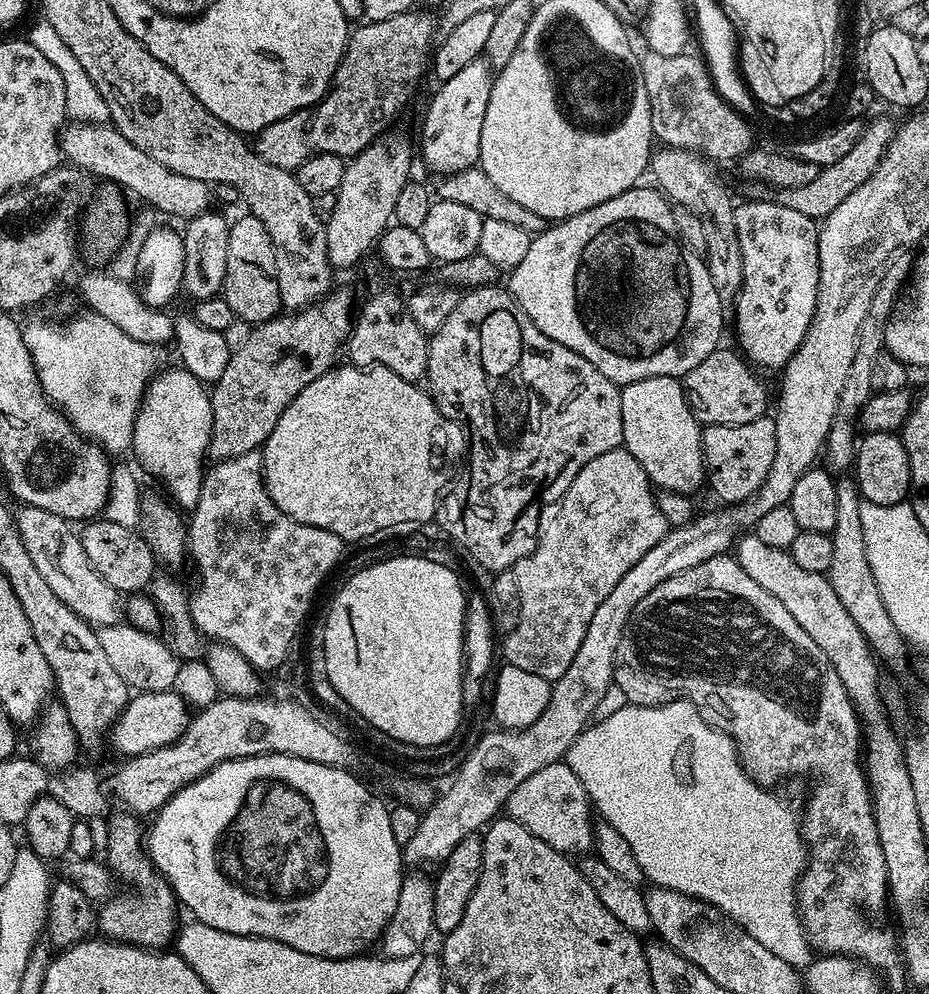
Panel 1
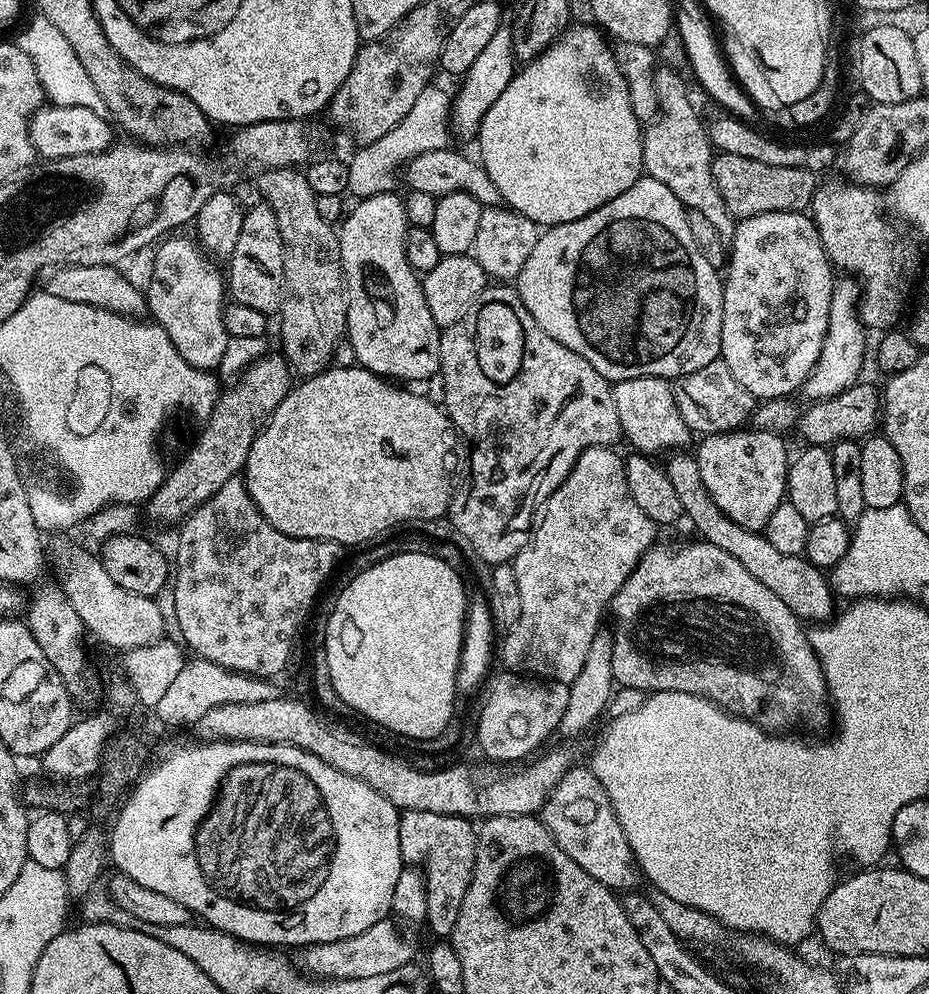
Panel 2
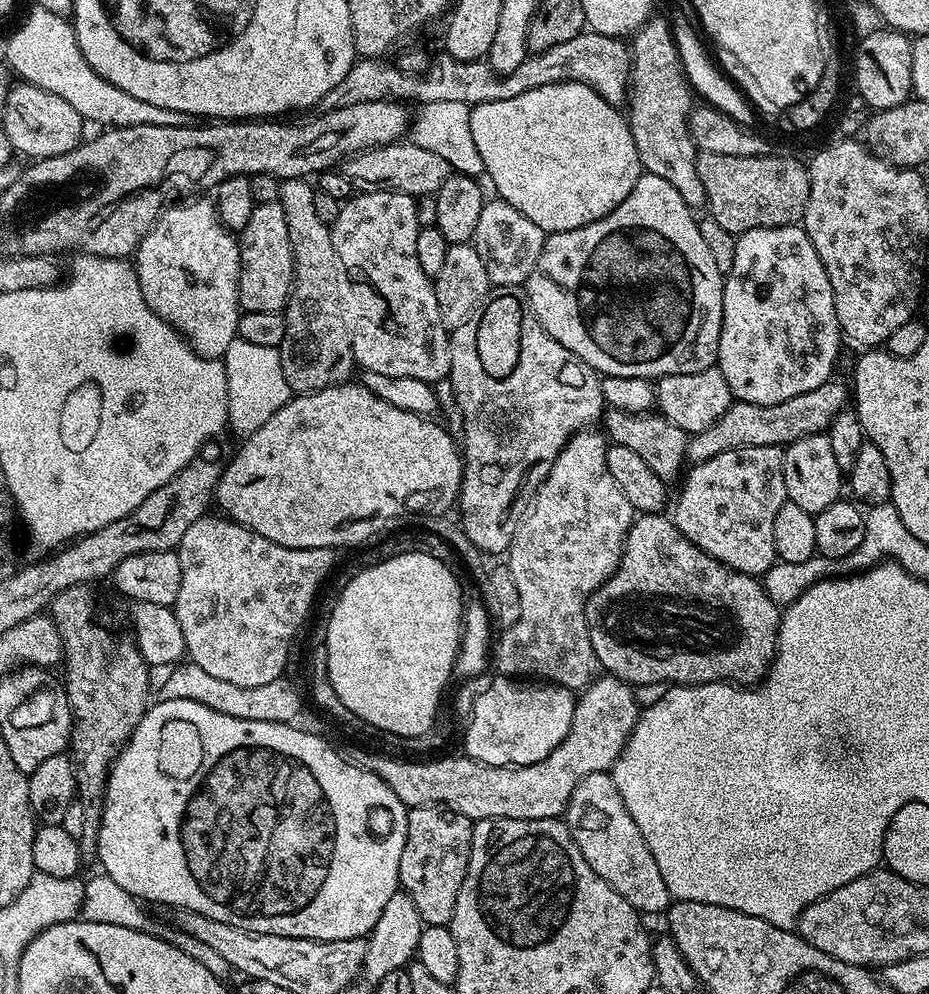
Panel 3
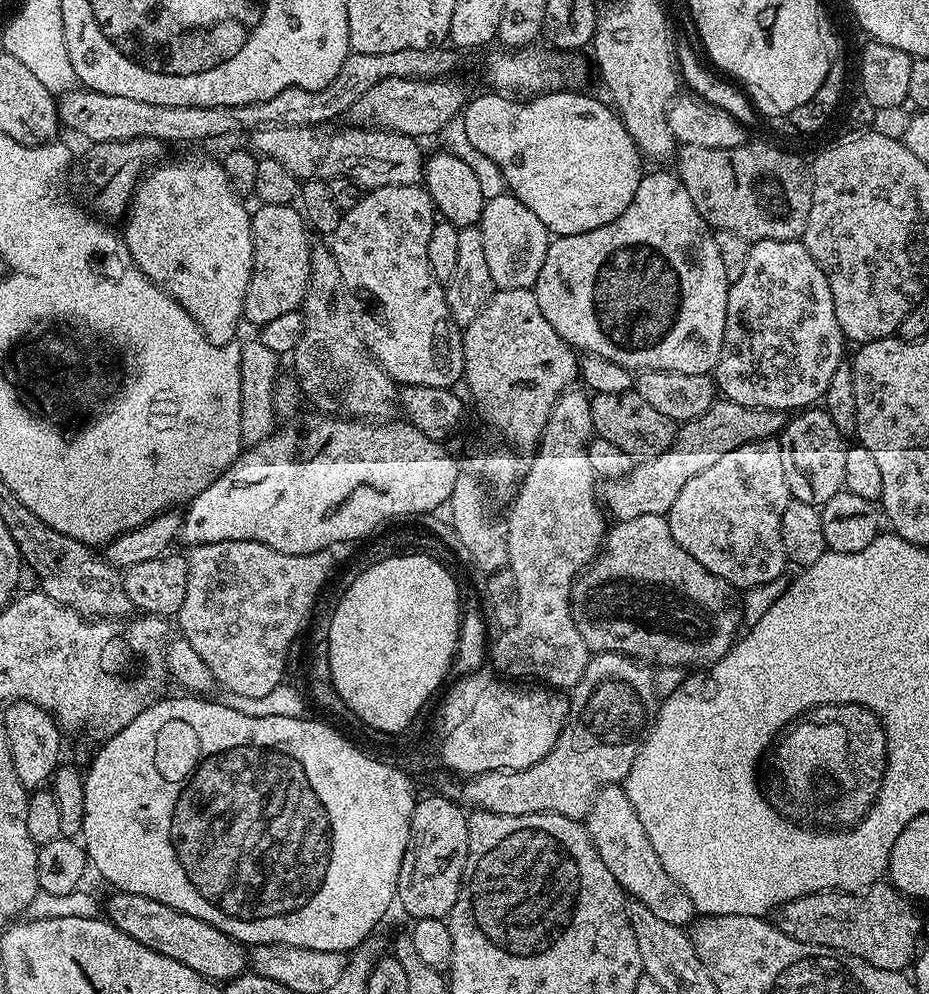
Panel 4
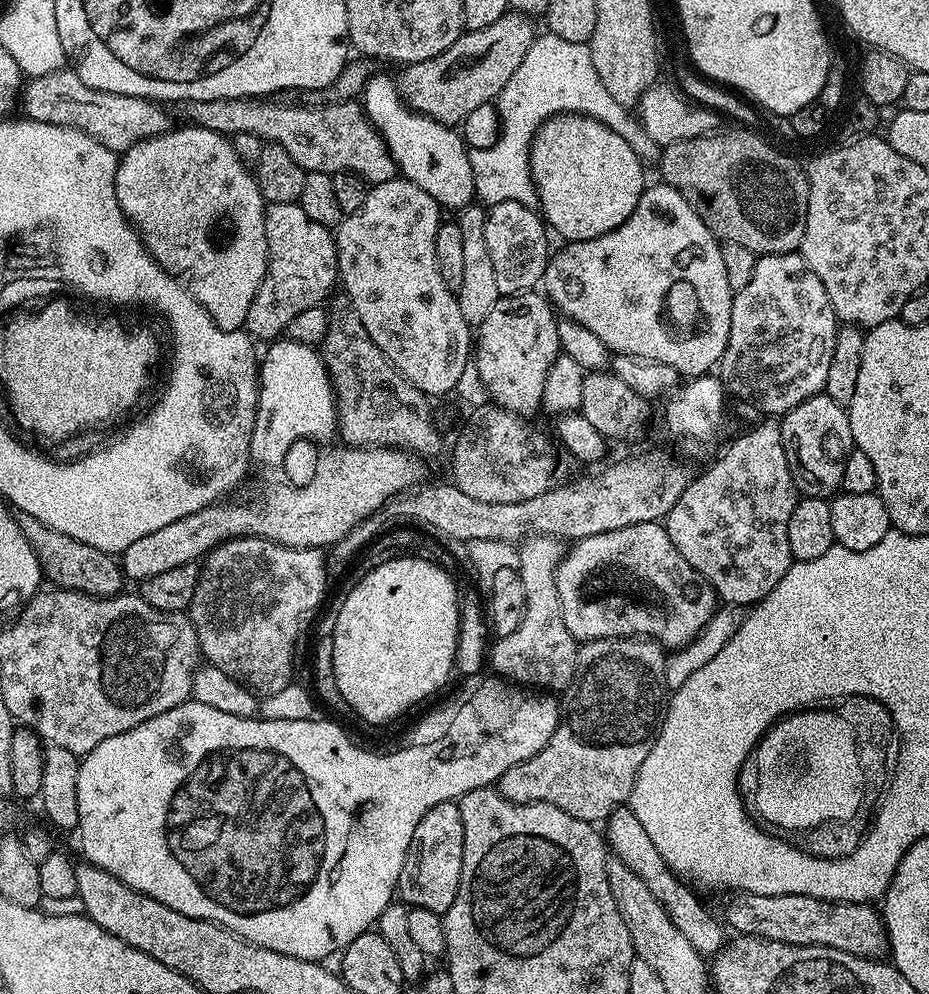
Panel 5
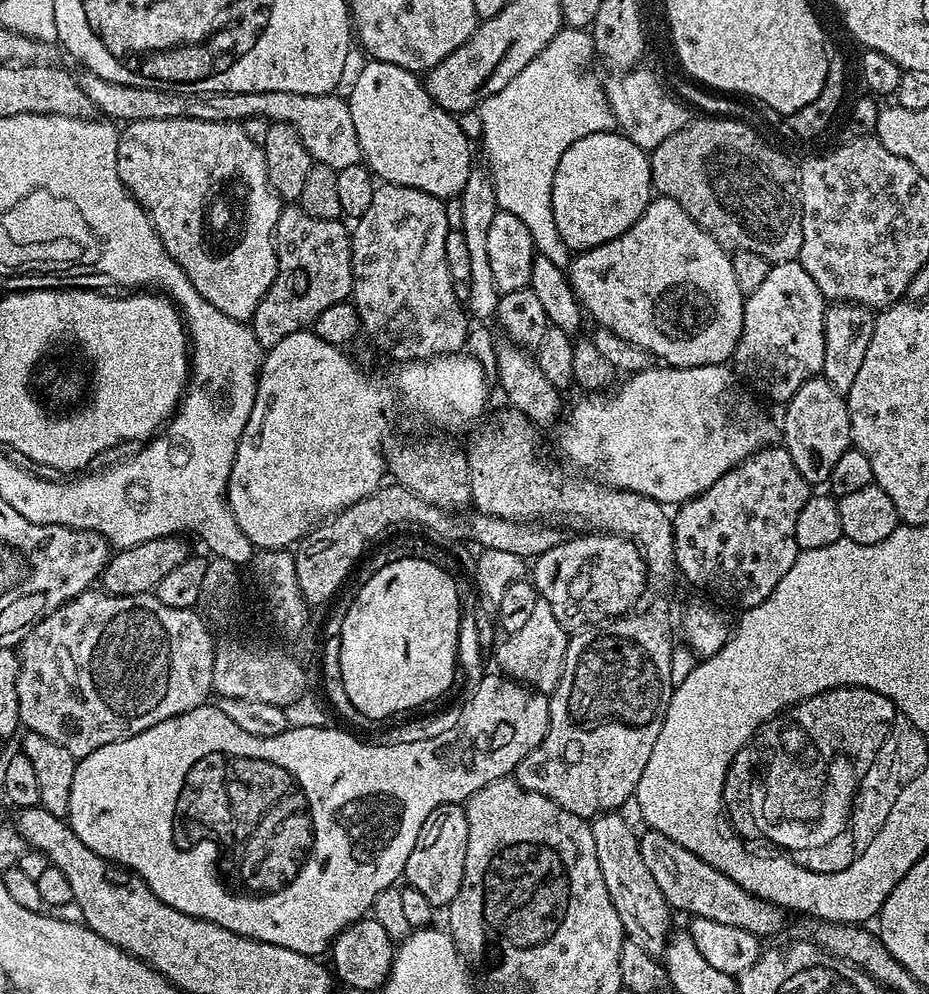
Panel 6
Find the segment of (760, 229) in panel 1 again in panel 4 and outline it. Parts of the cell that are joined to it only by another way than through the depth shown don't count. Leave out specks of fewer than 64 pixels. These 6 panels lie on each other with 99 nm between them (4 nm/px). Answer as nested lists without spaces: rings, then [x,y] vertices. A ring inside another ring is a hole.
[[[803,239],[799,240],[757,240],[749,247],[746,254],[746,267],[738,282],[728,285],[728,301],[726,302],[726,330],[720,351],[720,361],[714,369],[716,387],[722,393],[723,399],[733,400],[742,406],[755,408],[772,408],[776,412],[787,413],[791,410],[803,410],[817,402],[823,401],[824,392],[830,386],[830,378],[834,378],[834,370],[845,359],[844,347],[846,341],[838,326],[838,314],[834,314],[834,298],[830,294],[830,282],[826,282],[826,274],[822,274],[822,266],[814,262],[810,250],[806,250]]]

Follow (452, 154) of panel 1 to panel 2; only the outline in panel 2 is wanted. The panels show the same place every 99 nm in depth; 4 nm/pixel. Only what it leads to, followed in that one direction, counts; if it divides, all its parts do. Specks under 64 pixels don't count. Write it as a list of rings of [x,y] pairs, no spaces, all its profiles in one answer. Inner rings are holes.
[[[502,26],[495,32],[494,38],[478,54],[474,66],[465,72],[459,81],[460,89],[452,96],[452,115],[450,117],[450,132],[453,137],[460,140],[468,140],[479,137],[480,127],[486,118],[486,110],[498,102],[502,90],[510,86],[513,76],[518,71],[518,61],[512,54],[512,30],[511,27]]]

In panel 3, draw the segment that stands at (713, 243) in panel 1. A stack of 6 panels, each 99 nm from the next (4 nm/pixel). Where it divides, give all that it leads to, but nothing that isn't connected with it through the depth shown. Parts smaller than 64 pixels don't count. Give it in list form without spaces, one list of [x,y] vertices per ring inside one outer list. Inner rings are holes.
[[[659,14],[653,15],[631,37],[630,51],[632,79],[626,119],[638,150],[640,167],[658,178],[666,178],[666,182],[682,194],[682,202],[686,202],[689,208],[703,209],[706,190],[702,186],[702,178],[698,176],[698,149],[688,129],[688,115],[694,107],[694,91],[683,70],[669,21]]]

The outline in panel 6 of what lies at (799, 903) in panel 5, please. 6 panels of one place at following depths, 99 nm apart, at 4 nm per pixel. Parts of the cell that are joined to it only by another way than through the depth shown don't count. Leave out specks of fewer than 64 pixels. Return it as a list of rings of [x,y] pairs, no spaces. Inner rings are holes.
[[[651,830],[645,833],[640,836],[642,862],[646,862],[650,874],[654,874],[654,882],[658,882],[658,890],[662,890],[669,908],[677,913],[688,912],[689,917],[701,916],[722,922],[722,926],[738,926],[761,938],[776,936],[783,930],[785,909],[750,894],[738,886],[738,882],[698,858],[696,852],[686,850],[686,846],[678,846],[678,842],[666,838],[666,834]]]

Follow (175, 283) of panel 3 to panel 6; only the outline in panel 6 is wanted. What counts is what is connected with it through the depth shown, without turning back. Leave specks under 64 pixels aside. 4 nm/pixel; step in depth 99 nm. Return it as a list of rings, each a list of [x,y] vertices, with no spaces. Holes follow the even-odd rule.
[[[162,118],[161,120],[143,120],[133,124],[125,123],[118,142],[118,178],[122,178],[129,194],[144,207],[144,212],[150,218],[158,238],[162,238],[162,246],[166,246],[166,254],[170,254],[170,258],[174,258],[174,262],[178,262],[178,266],[182,266],[191,288],[198,290],[198,294],[202,294],[202,298],[206,298],[206,302],[210,302],[210,306],[214,306],[214,310],[222,310],[222,314],[226,314],[226,318],[251,321],[254,310],[258,310],[258,302],[262,302],[262,298],[270,290],[276,277],[276,267],[278,266],[276,227],[282,201],[268,181],[266,154],[263,147],[250,139],[242,124],[231,120],[198,122],[190,118]]]

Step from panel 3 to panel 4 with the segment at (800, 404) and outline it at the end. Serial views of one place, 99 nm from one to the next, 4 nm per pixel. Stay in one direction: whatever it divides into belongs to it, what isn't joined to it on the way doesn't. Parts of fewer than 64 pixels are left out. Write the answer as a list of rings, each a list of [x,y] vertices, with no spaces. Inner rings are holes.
[[[721,399],[697,420],[681,423],[674,442],[661,456],[637,463],[625,479],[609,483],[608,493],[602,496],[603,503],[611,515],[612,512],[616,515],[617,521],[638,518],[642,514],[667,517],[670,506],[674,506],[682,486],[686,486],[690,478],[702,474],[702,470],[714,466],[718,458],[730,454],[730,450],[738,450],[738,446],[779,437],[785,423],[783,412],[776,412],[772,408],[742,406],[733,400]]]

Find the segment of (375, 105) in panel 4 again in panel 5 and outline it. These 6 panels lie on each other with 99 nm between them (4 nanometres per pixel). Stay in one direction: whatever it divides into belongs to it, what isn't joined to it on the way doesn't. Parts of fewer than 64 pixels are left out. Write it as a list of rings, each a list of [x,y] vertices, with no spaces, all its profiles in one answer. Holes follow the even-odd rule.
[[[509,10],[504,13],[502,18],[498,18],[498,22],[490,22],[490,26],[482,26],[481,28],[473,28],[461,32],[458,39],[452,43],[446,50],[442,50],[442,54],[438,54],[434,58],[426,58],[422,62],[414,62],[413,64],[405,64],[399,69],[400,73],[395,73],[394,79],[396,88],[400,92],[400,99],[416,112],[421,112],[424,116],[429,116],[437,120],[439,124],[447,124],[449,126],[463,125],[464,119],[467,118],[473,110],[478,110],[478,106],[483,104],[492,104],[495,96],[507,89],[510,78],[514,78],[514,70],[518,70],[518,66],[522,66],[522,58],[526,58],[526,50],[530,50],[533,40],[536,39],[537,29],[532,29],[533,21],[525,16],[523,12]]]

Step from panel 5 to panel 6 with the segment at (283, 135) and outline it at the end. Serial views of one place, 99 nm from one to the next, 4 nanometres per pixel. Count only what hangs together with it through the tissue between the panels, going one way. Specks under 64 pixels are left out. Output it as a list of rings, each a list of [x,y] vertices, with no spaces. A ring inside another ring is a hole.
[[[85,71],[79,77],[86,98],[90,98],[93,109],[112,122],[142,122],[143,120],[161,120],[162,118],[190,118],[198,122],[241,122],[246,118],[266,118],[274,124],[287,124],[295,130],[302,146],[311,154],[313,161],[325,164],[334,169],[354,166],[361,163],[360,147],[354,134],[354,118],[350,118],[348,101],[343,95],[329,94],[294,94],[293,92],[175,92],[161,88],[146,86],[126,86],[122,82],[110,82],[106,78],[98,78],[98,74]]]

